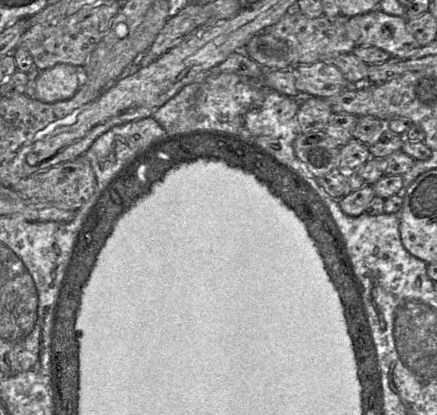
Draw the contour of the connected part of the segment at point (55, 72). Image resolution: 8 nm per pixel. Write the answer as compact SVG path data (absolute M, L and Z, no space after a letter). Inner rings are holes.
M57 64L41 71L33 83L34 98L44 103L71 98L83 83L81 68L71 64Z

